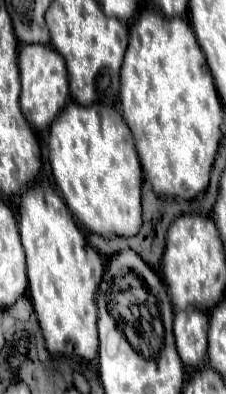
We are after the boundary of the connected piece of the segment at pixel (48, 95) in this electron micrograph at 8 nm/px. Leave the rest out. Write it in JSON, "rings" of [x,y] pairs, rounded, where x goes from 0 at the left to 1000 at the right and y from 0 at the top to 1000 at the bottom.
{"rings":[[[102,114],[84,129],[84,190],[102,292],[164,332],[199,332],[217,312],[235,312],[305,241],[305,190],[288,150],[270,150],[270,140],[252,140],[226,114]]]}

